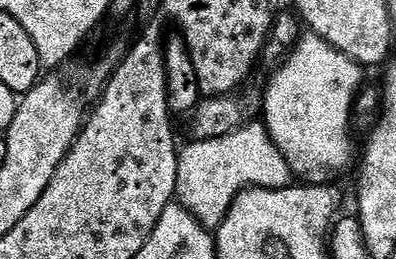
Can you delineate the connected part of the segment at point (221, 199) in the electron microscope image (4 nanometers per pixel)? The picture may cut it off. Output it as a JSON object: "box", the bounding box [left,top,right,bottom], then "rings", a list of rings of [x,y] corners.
{"box":[176,120,292,230],"rings":[[[251,120],[244,127],[232,131],[232,135],[224,135],[221,139],[191,140],[189,144],[186,146],[183,144],[178,155],[176,201],[208,230],[219,229],[232,203],[245,189],[289,189],[292,184],[288,159],[280,155],[280,147],[276,147],[272,135],[261,120]]]}

